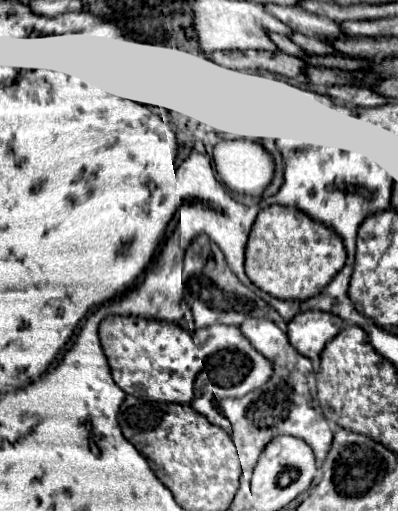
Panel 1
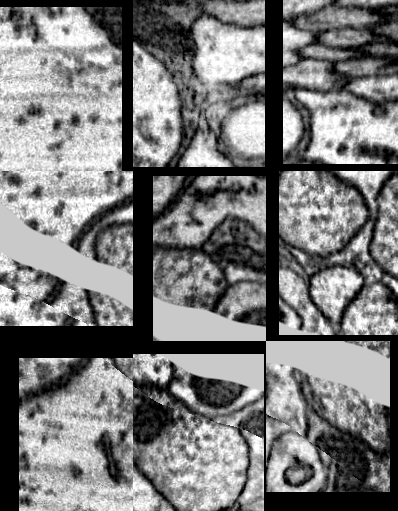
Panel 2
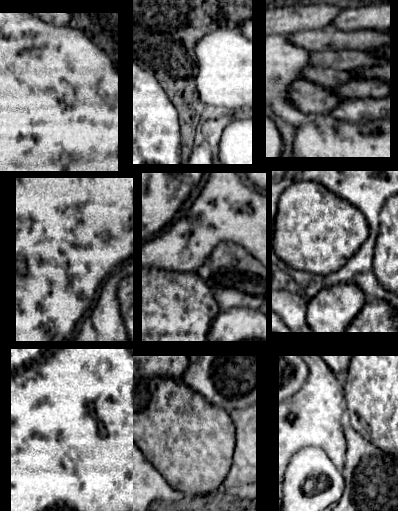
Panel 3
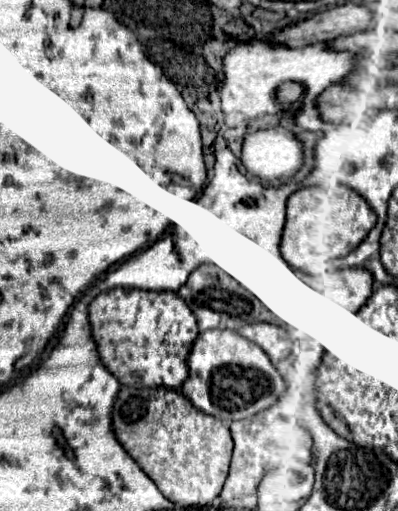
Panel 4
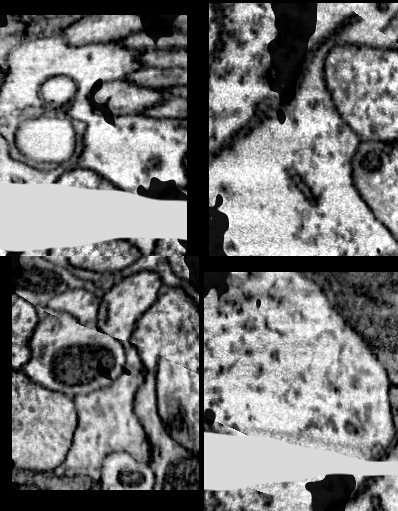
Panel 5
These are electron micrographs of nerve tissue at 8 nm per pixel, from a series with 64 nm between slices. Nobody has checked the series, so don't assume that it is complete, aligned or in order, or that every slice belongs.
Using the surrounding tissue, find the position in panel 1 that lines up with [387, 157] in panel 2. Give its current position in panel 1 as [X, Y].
[364, 195]

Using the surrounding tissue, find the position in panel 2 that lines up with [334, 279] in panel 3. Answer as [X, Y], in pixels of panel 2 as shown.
[335, 260]

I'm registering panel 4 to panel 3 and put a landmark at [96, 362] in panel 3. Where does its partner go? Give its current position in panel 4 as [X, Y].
[68, 383]

